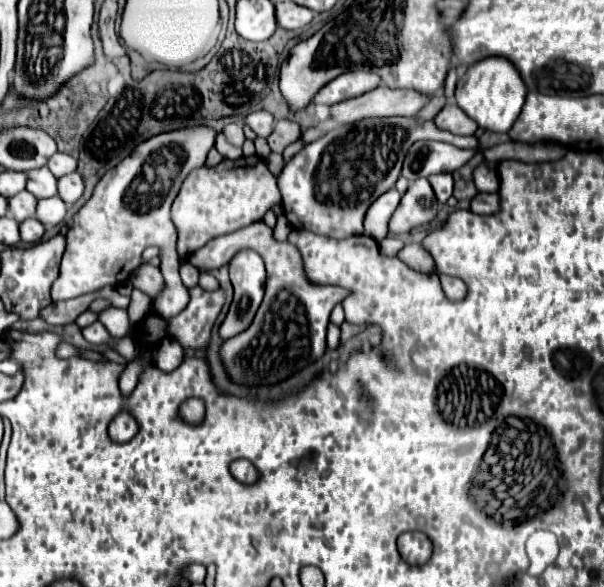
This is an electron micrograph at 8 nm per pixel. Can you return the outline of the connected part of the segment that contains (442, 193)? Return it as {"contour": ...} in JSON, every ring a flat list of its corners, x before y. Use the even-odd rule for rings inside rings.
{"contour":[[434,174,428,180,436,192,438,202,446,204,446,200,452,196,452,174]]}

